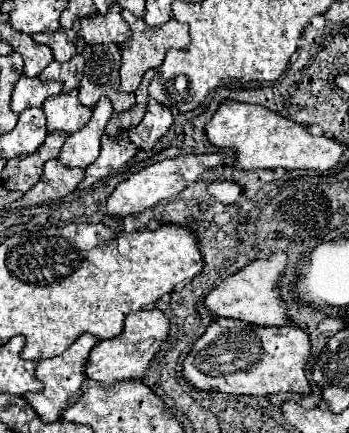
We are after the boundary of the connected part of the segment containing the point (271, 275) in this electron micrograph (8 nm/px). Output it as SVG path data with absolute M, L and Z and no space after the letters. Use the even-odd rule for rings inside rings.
M273 253L267 259L255 259L245 269L237 271L235 275L221 281L203 301L203 305L215 315L215 317L231 317L241 319L259 327L271 327L271 325L285 325L289 323L287 317L287 303L281 299L279 279L283 277L283 271L287 267L287 255L285 253Z

